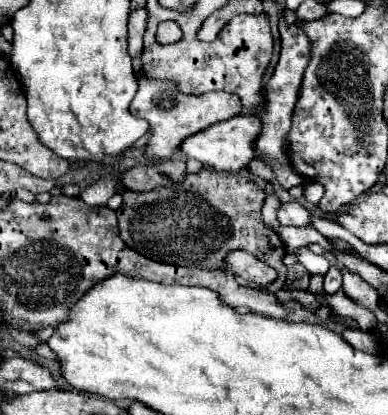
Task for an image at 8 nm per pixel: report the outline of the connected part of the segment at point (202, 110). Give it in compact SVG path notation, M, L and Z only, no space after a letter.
M143 71L137 73L137 85L139 89L131 101L129 111L135 117L145 119L153 131L149 143L145 145L145 159L151 163L171 161L175 151L181 149L181 143L187 137L241 113L239 97L229 95L225 91L215 91L215 93L205 93L205 95L185 95L177 89L177 83L147 77Z

